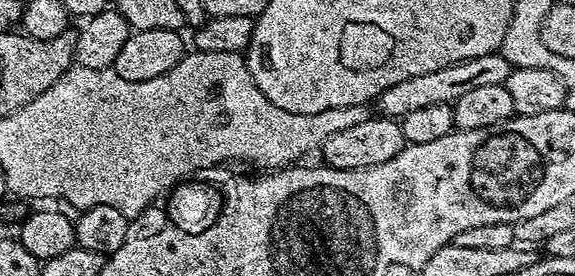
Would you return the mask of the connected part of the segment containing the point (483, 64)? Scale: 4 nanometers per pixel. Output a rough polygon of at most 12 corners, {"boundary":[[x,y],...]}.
{"boundary":[[504,53],[405,78],[374,101],[399,118],[455,104],[478,86],[505,84]]}

